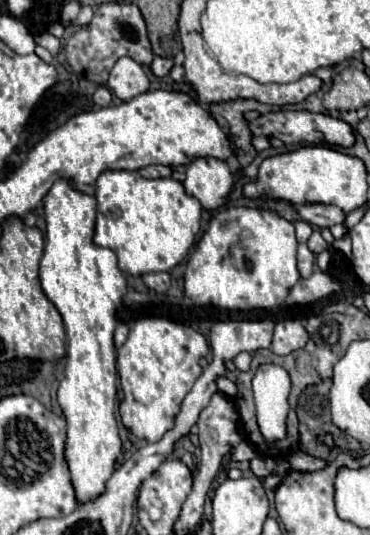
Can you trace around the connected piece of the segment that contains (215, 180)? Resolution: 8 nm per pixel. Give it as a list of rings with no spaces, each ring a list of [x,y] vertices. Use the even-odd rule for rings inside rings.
[[[197,157],[187,165],[185,191],[201,201],[209,211],[221,207],[231,193],[233,175],[225,161],[215,157]]]

